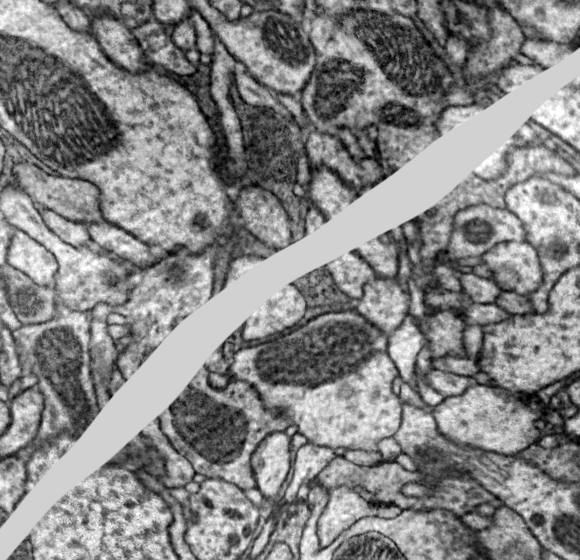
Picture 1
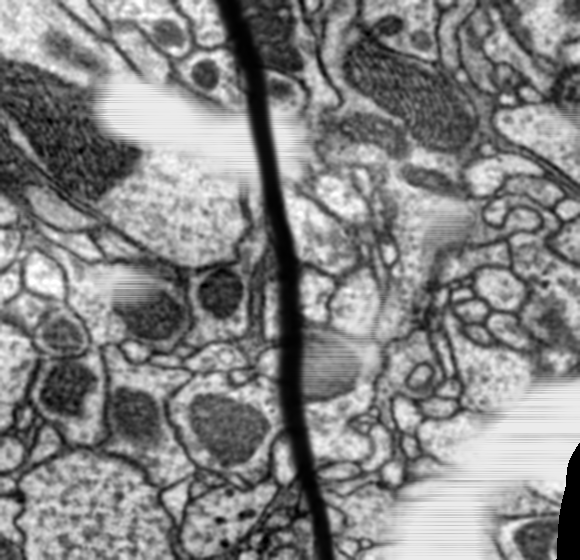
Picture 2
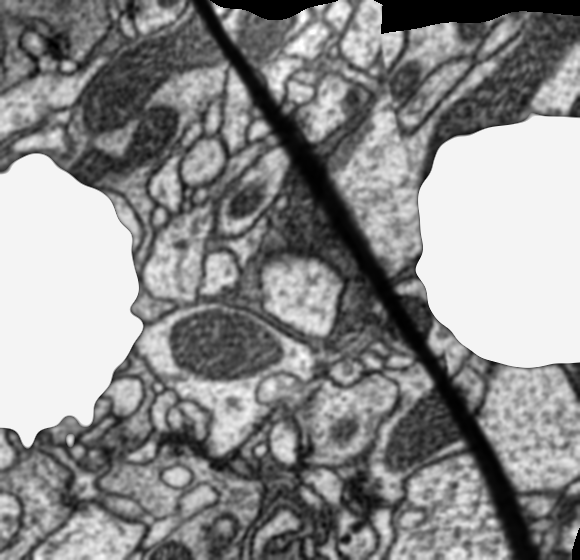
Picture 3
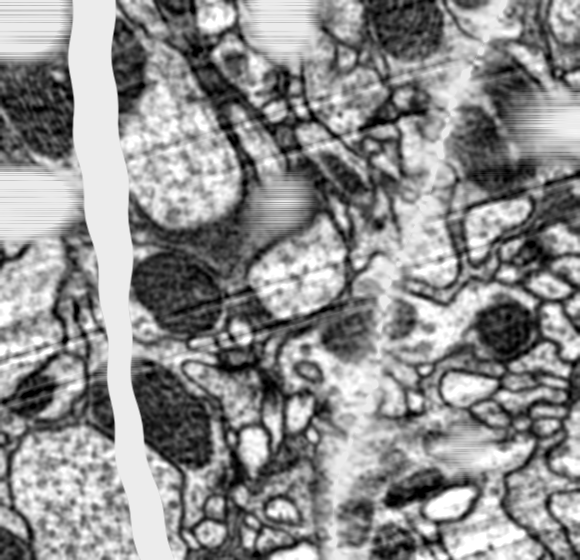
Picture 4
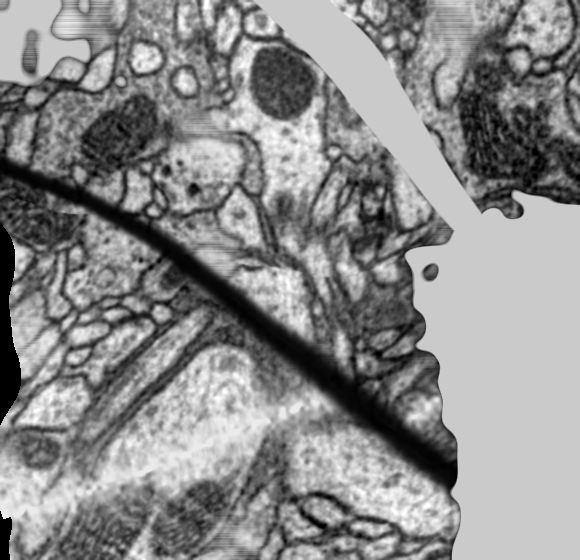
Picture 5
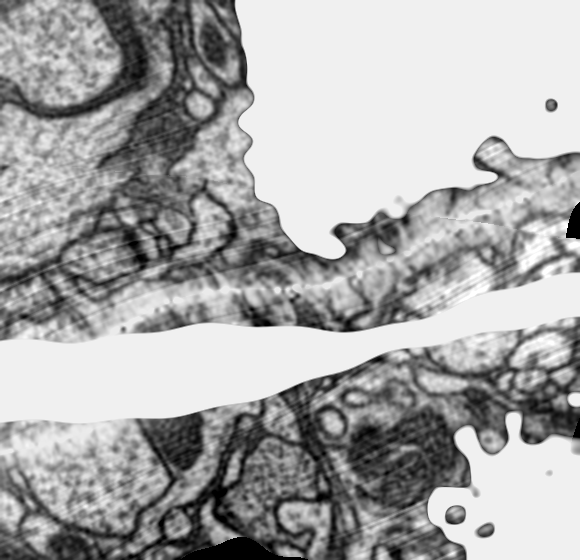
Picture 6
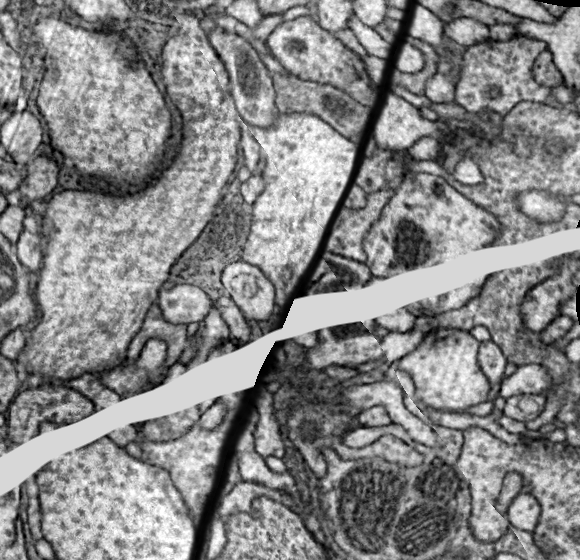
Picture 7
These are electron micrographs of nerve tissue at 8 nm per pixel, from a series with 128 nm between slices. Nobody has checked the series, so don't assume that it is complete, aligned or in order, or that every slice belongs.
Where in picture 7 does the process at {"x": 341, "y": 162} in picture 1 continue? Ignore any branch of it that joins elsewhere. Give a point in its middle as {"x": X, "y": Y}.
{"x": 396, "y": 125}

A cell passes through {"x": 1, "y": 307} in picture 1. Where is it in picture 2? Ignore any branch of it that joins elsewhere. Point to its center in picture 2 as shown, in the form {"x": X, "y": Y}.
{"x": 28, "y": 311}

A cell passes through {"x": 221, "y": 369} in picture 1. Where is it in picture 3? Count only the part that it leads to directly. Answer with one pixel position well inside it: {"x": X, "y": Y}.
{"x": 372, "y": 364}

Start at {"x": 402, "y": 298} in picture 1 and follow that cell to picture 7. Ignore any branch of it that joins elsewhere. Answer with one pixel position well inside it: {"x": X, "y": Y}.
{"x": 429, "y": 233}

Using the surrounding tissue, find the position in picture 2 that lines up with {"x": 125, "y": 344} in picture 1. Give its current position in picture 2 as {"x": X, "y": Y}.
{"x": 160, "y": 376}

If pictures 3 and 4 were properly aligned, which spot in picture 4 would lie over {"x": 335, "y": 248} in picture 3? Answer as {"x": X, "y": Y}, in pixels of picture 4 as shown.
{"x": 274, "y": 245}

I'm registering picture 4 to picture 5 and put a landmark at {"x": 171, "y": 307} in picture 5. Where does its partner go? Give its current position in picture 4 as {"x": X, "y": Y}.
{"x": 278, "y": 122}

